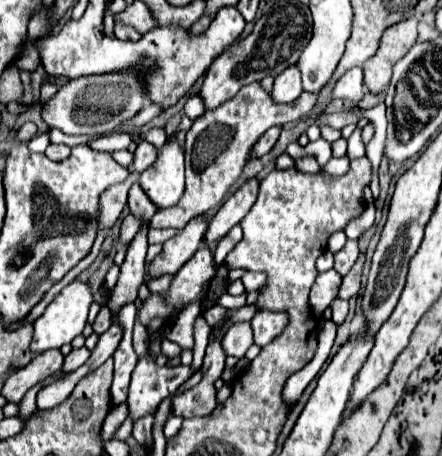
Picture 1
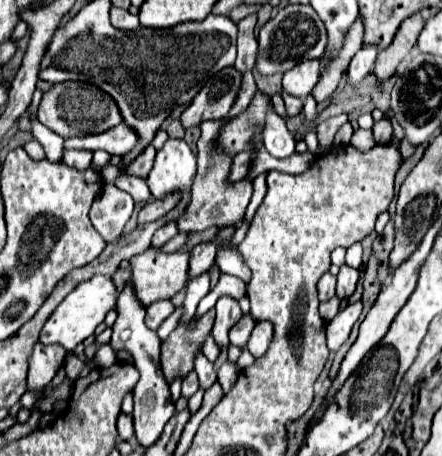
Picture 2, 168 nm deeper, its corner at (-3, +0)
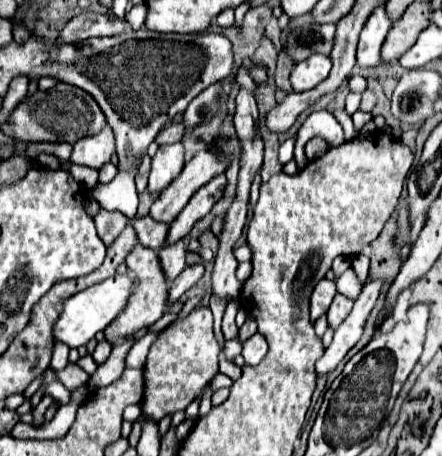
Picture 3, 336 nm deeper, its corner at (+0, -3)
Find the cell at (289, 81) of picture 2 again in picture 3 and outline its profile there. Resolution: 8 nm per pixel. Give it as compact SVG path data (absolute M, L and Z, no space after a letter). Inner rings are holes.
M311 55L309 59L297 63L291 71L291 85L297 93L309 91L317 87L323 79L327 79L331 71L329 55Z

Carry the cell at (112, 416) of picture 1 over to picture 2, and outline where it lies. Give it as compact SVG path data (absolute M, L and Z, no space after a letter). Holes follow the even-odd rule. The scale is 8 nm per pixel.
M120 414L118 416L118 438L130 440L134 436L134 426L132 426L132 416L130 414Z

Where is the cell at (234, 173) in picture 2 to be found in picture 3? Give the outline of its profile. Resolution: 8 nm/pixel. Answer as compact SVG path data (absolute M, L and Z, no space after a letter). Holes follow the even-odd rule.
M225 175L211 179L207 185L203 185L203 187L191 197L191 201L185 205L185 209L183 209L183 211L177 215L177 219L169 225L169 235L167 235L167 239L165 239L165 245L173 245L173 243L177 243L179 239L187 237L189 231L193 229L193 225L211 211L211 207L213 207L213 205L221 199L221 195L223 195L225 185L221 185L221 183L225 183Z

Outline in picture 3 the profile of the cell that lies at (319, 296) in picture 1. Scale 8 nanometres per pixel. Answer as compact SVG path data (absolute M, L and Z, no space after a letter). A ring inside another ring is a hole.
M321 279L311 295L311 321L315 323L321 315L327 313L333 297L337 295L337 289L335 289L335 281L329 281L329 279Z

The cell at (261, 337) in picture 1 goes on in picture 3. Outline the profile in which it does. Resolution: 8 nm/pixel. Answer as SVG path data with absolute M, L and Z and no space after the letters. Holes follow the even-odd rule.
M255 333L253 337L249 337L245 343L243 343L243 359L245 359L245 365L257 365L267 353L267 341L261 333Z

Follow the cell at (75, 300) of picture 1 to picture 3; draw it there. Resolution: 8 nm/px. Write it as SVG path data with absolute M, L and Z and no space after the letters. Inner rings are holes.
M129 273L127 275L113 275L105 281L91 285L85 291L79 291L73 297L65 299L63 313L61 313L59 321L55 323L55 339L69 345L69 347L87 345L99 331L103 331L123 311L133 289L135 289L135 283Z

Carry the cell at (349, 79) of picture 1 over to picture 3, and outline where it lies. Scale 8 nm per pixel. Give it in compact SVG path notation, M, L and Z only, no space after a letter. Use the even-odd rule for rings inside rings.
M381 3L379 7L373 9L369 21L361 31L359 47L357 47L357 65L375 67L381 61L381 45L389 29L391 29L391 21L385 13L385 3Z

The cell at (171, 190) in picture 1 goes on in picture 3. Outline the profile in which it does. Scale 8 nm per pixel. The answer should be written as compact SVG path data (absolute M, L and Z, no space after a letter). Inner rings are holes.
M183 143L161 145L151 161L151 175L149 175L149 191L159 193L163 191L181 171L183 171Z

